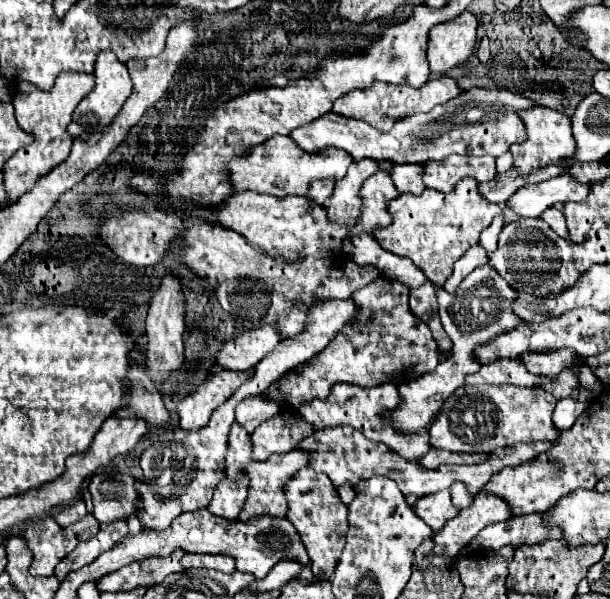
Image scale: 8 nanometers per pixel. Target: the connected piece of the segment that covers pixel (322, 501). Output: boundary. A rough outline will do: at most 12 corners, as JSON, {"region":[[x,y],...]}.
{"region":[[303,467],[285,485],[317,581],[333,577],[347,507],[331,479]]}

